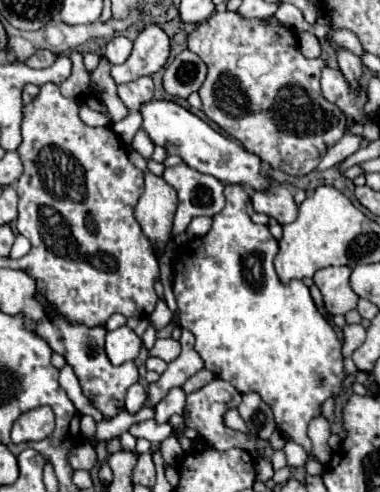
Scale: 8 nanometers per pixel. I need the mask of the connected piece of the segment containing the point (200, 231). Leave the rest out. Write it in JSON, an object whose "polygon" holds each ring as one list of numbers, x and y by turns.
{"polygon":[[198,216,198,218,194,218,194,220,190,222,190,226,188,226,186,232,188,232,190,236,204,236,208,230,210,230,210,218,204,218,204,216,200,218,200,216]]}

